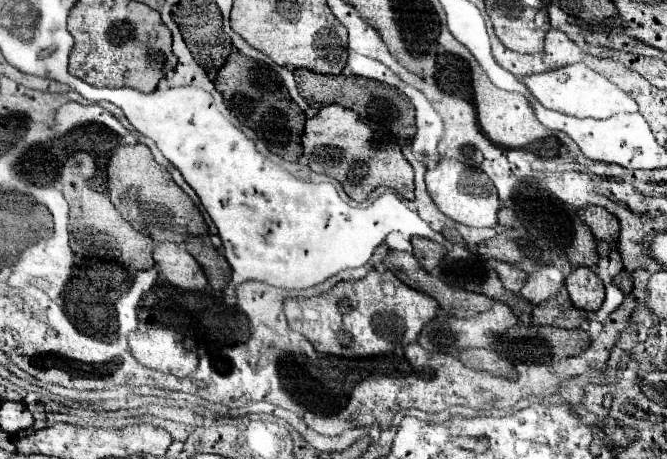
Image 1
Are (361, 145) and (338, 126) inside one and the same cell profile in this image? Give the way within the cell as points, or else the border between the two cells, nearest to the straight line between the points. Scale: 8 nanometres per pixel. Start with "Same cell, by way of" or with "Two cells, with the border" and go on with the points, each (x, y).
Same cell, by way of (354, 129)

